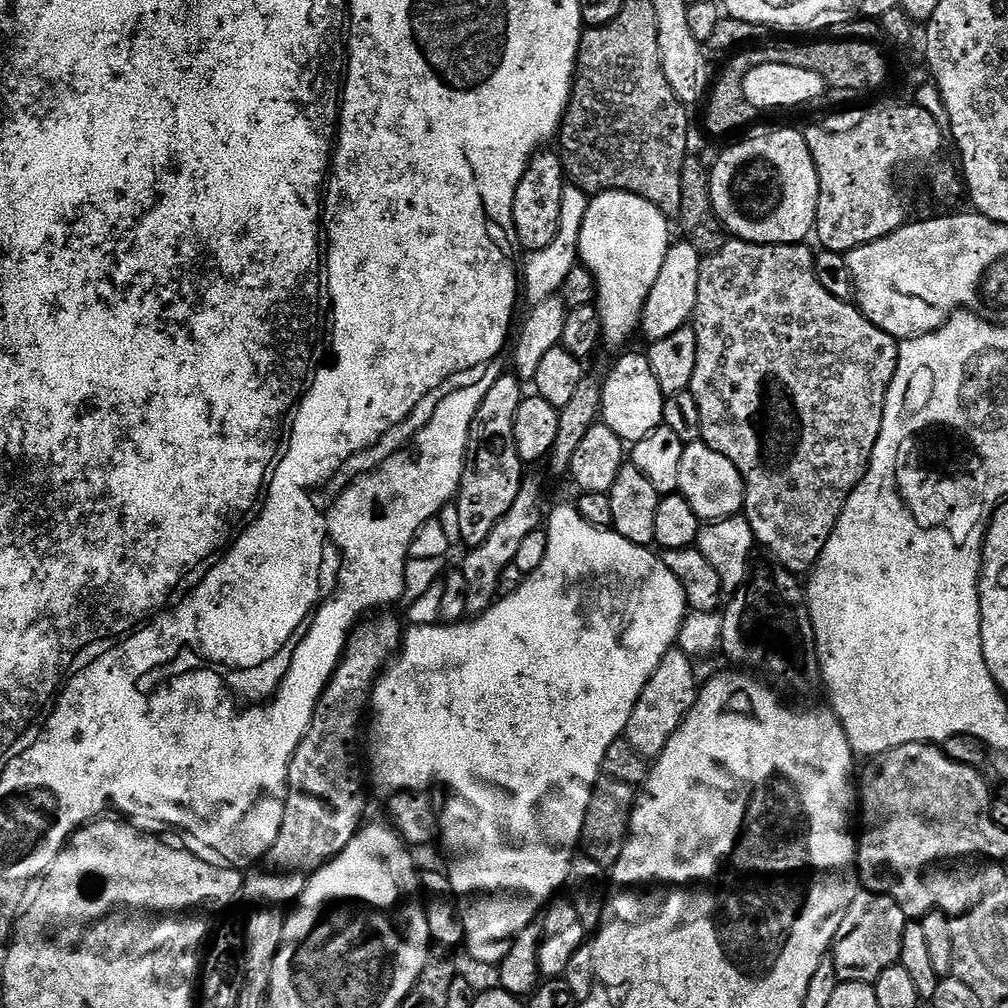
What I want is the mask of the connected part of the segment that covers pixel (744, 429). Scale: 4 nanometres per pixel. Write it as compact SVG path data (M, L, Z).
M729 239L722 246L722 250L707 253L701 259L700 273L698 274L698 302L696 303L696 315L694 317L694 327L696 329L696 337L698 338L698 362L694 362L694 378L692 379L691 391L694 394L694 402L698 402L698 414L702 414L702 430L700 431L700 440L709 444L714 450L718 450L718 454L726 454L726 458L730 458L730 462L734 462L734 466L738 466L738 470L744 479L744 510L743 515L747 516L752 533L756 536L756 544L764 547L770 555L773 556L775 563L779 567L785 568L787 572L793 574L811 573L816 567L818 558L822 554L822 550L826 546L826 542L830 542L830 534L834 530L834 526L838 522L838 518L842 514L842 510L848 501L848 494L855 490L864 472L868 469L868 464L872 460L872 451L878 442L878 434L882 430L882 418L884 417L884 407L886 406L886 394L890 390L890 382L896 373L898 366L898 354L900 353L900 344L890 334L886 334L882 330L878 330L873 324L864 317L863 312L855 303L839 300L834 298L834 294L830 294L830 290L826 290L826 286L822 286L822 282L816 277L816 266L814 263L813 249L808 249L807 243L799 244L752 244L748 240Z

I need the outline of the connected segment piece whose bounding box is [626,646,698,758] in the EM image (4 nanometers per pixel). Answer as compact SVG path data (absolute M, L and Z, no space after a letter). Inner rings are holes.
M679 646L671 648L666 658L658 662L658 670L654 670L650 682L646 682L646 690L642 690L634 706L634 714L630 714L630 722L626 729L626 739L630 746L634 746L639 756L645 758L660 756L666 742L670 742L674 730L678 730L686 714L690 714L698 691L698 680L696 684L696 672L692 669L692 664L693 657L687 656L683 648Z

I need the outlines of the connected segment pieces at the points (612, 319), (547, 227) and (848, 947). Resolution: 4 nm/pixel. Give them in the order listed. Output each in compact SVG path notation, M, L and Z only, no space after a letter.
M600 192L589 199L586 218L582 218L580 227L578 260L596 275L595 303L600 309L605 345L624 344L632 335L637 335L646 298L658 278L658 270L662 270L662 262L666 262L670 243L668 224L669 217L664 216L659 208L646 202L646 198L638 198L629 192Z
M541 150L532 157L528 168L524 171L522 182L518 182L518 190L514 194L512 217L516 227L516 239L522 245L525 253L537 252L554 238L560 229L560 215L562 214L562 194L566 187L564 163L560 161L555 151Z
M857 891L852 905L844 915L842 926L838 926L838 934L830 949L830 958L835 962L836 973L841 981L874 982L882 970L899 961L906 923L903 910L901 901L895 895Z

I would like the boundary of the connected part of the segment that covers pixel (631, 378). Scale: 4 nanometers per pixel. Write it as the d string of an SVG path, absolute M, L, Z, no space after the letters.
M628 352L620 361L613 363L607 370L605 386L602 390L602 406L600 415L602 422L624 440L625 445L636 444L646 434L664 423L664 391L658 386L658 378L654 378L654 370L650 368L647 355Z

